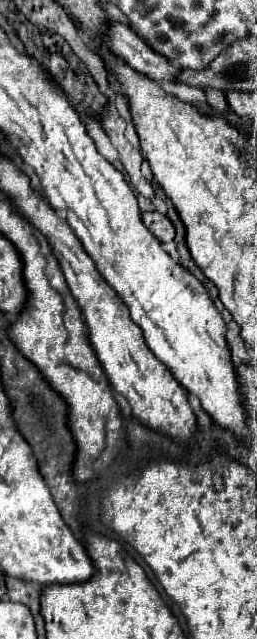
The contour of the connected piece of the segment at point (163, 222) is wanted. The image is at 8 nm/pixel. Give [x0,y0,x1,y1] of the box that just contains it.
[141,211,175,243]

